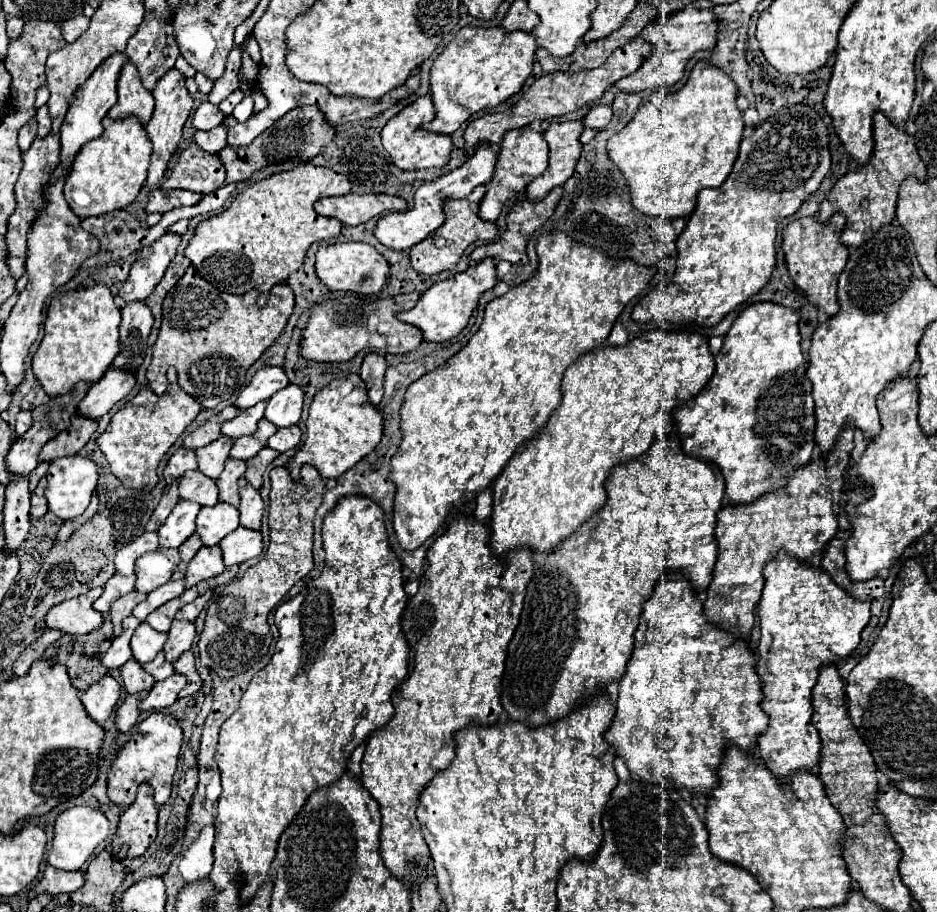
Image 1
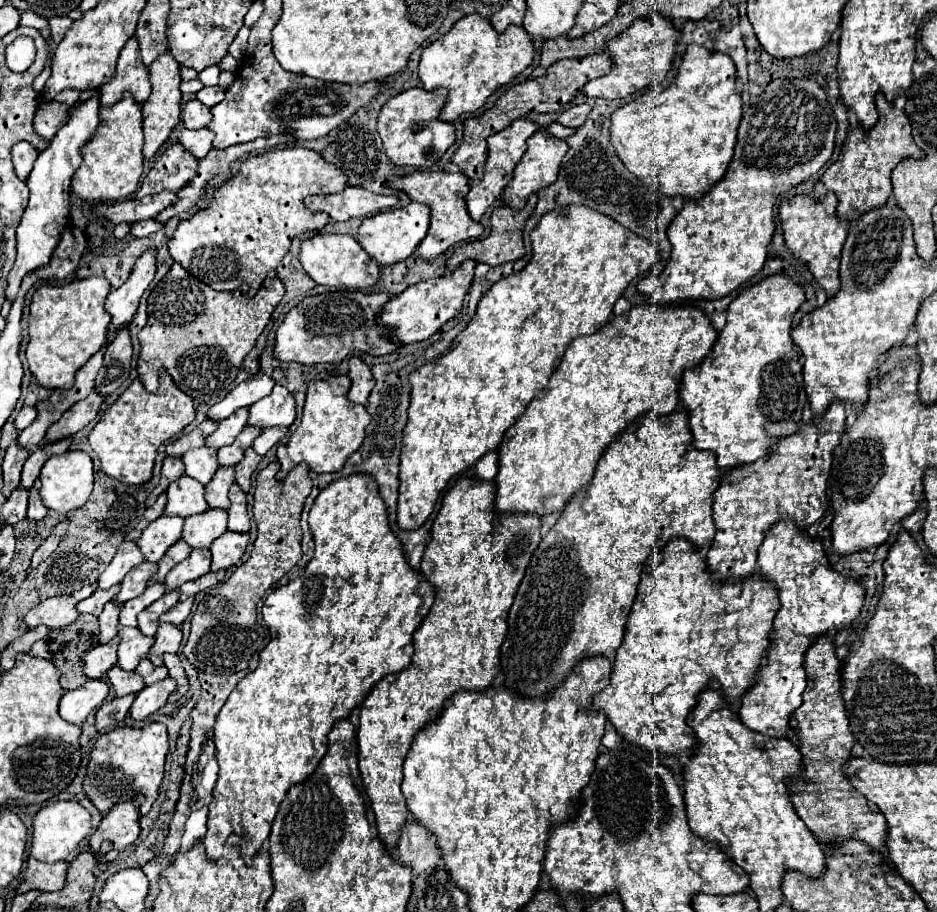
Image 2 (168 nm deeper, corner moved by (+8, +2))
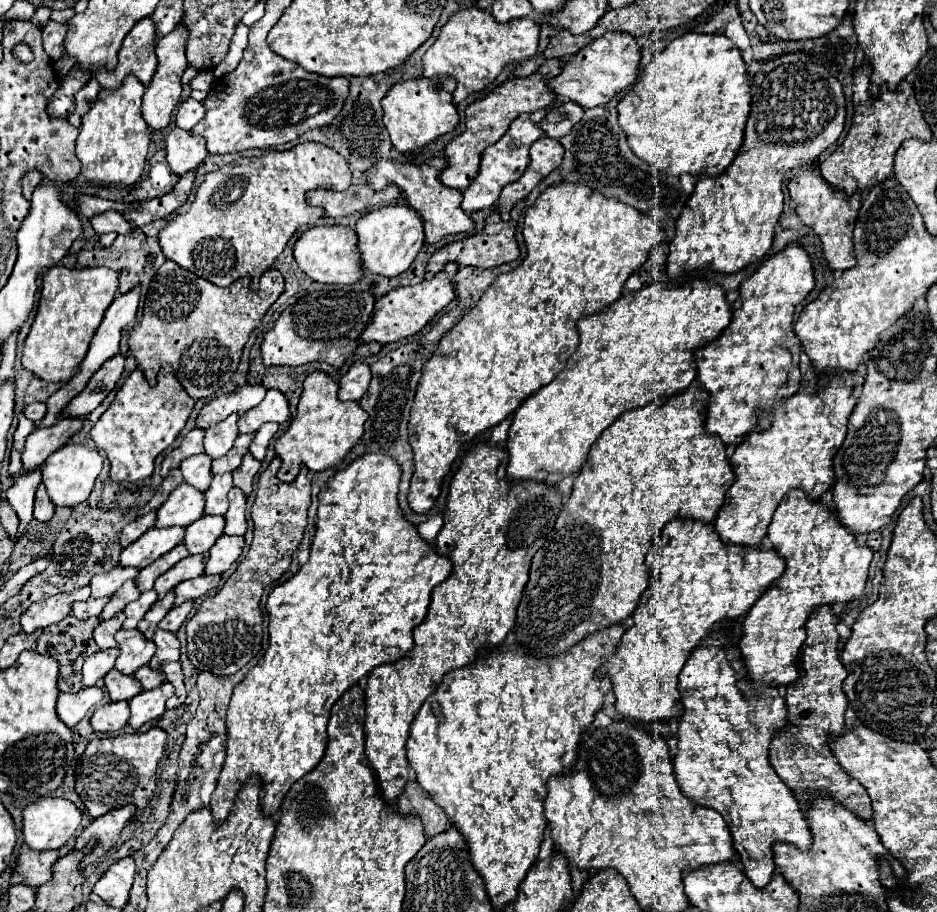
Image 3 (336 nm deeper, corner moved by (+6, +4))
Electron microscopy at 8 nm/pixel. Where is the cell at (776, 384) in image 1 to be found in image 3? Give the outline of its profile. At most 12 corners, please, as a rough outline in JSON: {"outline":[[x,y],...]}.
{"outline":[[789,244],[739,286],[695,352],[705,430],[745,442],[799,392],[795,304],[815,286]]}

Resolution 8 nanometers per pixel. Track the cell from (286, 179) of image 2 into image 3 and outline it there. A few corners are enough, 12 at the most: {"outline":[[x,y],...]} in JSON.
{"outline":[[323,144],[205,174],[159,232],[167,260],[229,286],[273,266],[347,190]]}

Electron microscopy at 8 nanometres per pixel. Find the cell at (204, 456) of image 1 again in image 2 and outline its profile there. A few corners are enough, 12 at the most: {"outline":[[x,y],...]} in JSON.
{"outline":[[207,446],[183,454],[185,474],[205,486],[219,468]]}

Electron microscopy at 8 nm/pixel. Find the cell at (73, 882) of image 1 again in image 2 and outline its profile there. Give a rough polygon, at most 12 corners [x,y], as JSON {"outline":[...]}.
{"outline":[[27,860],[25,884],[41,892],[65,886],[67,862]]}

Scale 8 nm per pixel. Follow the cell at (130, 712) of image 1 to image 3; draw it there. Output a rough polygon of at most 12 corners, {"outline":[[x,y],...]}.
{"outline":[[109,702],[91,716],[95,732],[121,730],[129,702]]}

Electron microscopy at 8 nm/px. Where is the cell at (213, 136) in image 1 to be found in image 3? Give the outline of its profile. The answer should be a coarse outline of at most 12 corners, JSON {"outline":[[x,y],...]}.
{"outline":[[187,130],[167,134],[167,162],[173,172],[197,168],[209,154],[205,140]]}

